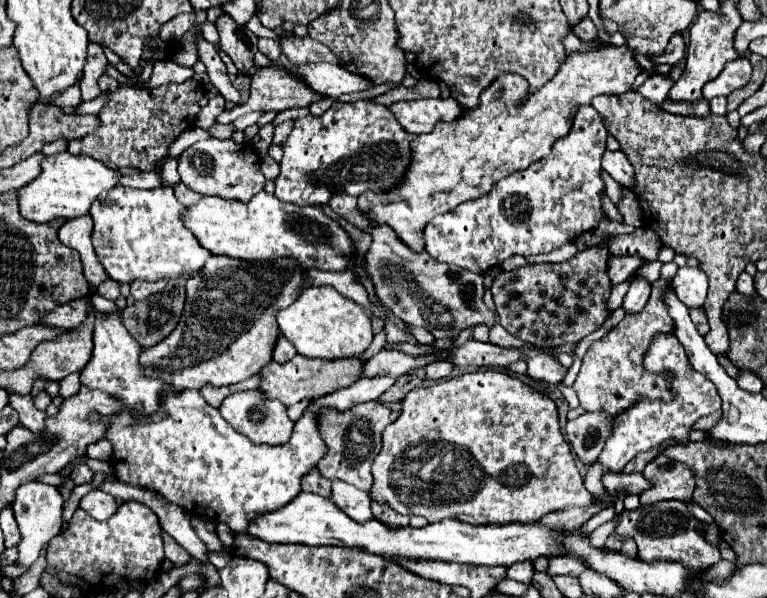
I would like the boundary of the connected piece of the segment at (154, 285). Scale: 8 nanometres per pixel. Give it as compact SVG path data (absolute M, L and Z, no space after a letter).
M134 280L130 284L130 294L134 296L134 300L144 300L150 294L160 292L166 286L166 280L158 280L158 282L146 282L146 280Z

